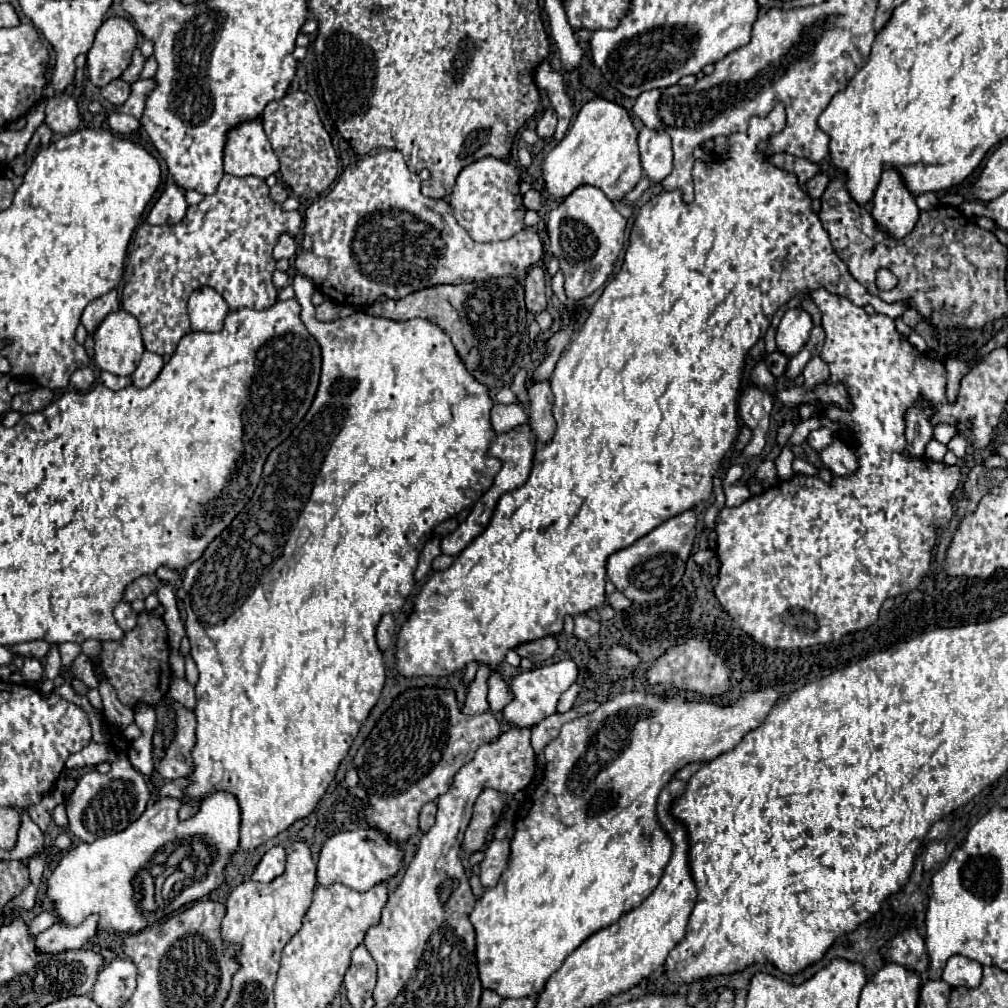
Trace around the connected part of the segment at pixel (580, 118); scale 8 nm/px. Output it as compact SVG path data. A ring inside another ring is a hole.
M593 97L577 113L565 139L559 141L543 163L543 179L551 199L563 199L579 185L595 185L611 201L619 201L641 179L637 129L629 111L603 97Z

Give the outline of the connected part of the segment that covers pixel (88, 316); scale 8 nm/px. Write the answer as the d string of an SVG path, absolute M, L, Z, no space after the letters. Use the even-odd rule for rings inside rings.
M109 291L107 295L91 301L91 303L85 307L85 311L83 311L83 315L81 315L81 325L87 329L89 335L93 335L95 329L97 329L97 325L99 325L109 313L115 313L115 311L119 311L117 291Z

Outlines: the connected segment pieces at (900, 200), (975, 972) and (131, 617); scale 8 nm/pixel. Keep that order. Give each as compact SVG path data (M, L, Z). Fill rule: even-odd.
M887 169L873 195L873 217L893 237L905 237L913 231L919 209L913 193L905 189L901 175L895 169Z
M953 955L945 965L943 981L949 983L951 987L979 987L981 969L983 969L981 963L967 959L963 955Z
M121 601L115 609L113 609L115 621L123 631L131 631L137 627L137 613L131 609L131 605L127 601Z

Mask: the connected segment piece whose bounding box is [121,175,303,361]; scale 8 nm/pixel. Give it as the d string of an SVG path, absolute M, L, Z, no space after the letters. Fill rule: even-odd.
M225 175L213 195L205 195L199 205L191 205L187 209L187 215L181 223L165 227L153 227L149 223L143 223L135 233L133 247L127 259L121 307L139 319L145 349L161 355L165 361L175 353L179 339L191 331L187 299L195 289L203 285L213 287L227 301L231 311L243 307L261 311L271 307L277 301L277 289L271 283L271 275L275 271L273 245L277 243L279 233L297 235L301 221L303 217L299 211L285 213L269 199L269 187L263 179Z

